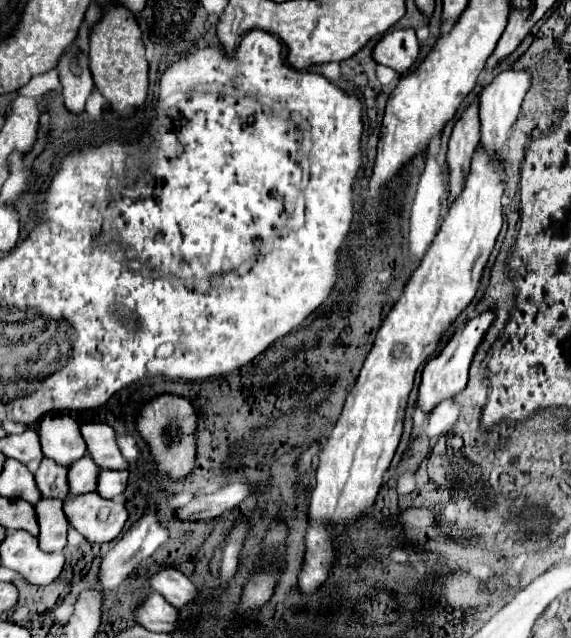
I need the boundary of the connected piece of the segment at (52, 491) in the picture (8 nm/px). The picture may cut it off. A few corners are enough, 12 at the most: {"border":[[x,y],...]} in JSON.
{"border":[[42,459],[36,485],[44,499],[68,497],[68,467]]}

